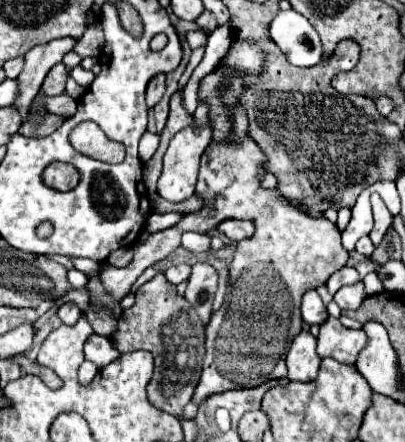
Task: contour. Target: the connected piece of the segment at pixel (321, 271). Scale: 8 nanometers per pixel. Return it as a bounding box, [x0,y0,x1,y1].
[99,38,347,404]

